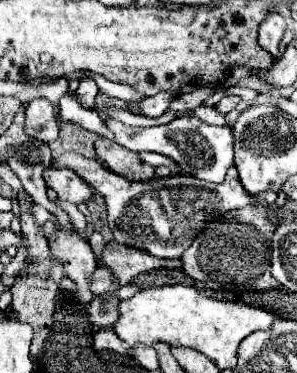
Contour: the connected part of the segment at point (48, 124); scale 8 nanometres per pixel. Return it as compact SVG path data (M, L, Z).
M33 99L25 111L25 133L39 141L55 141L59 135L57 115L47 99Z

